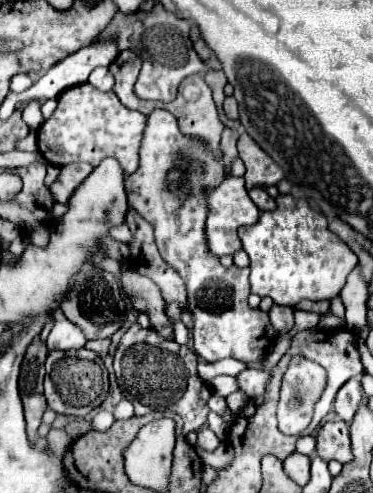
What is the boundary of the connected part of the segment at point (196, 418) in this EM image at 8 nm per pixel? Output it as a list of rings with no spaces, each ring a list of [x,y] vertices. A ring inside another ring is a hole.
[[[133,324],[121,338],[115,350],[115,376],[123,396],[135,406],[135,416],[141,416],[141,406],[169,408],[183,418],[183,432],[199,430],[207,422],[211,388],[197,374],[197,356],[187,346],[179,346],[175,340],[165,340],[155,330],[143,330]]]

